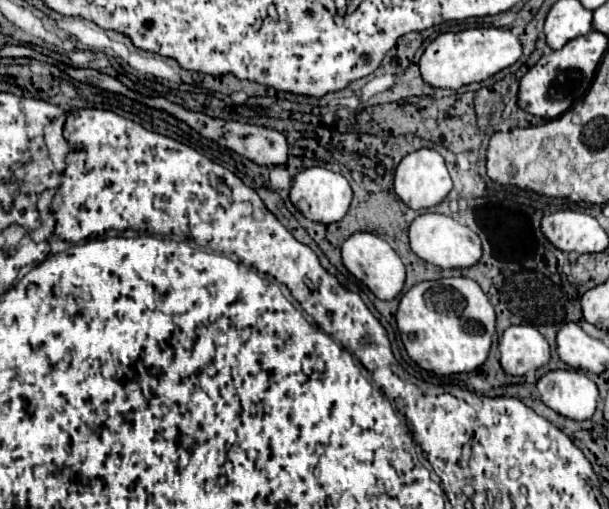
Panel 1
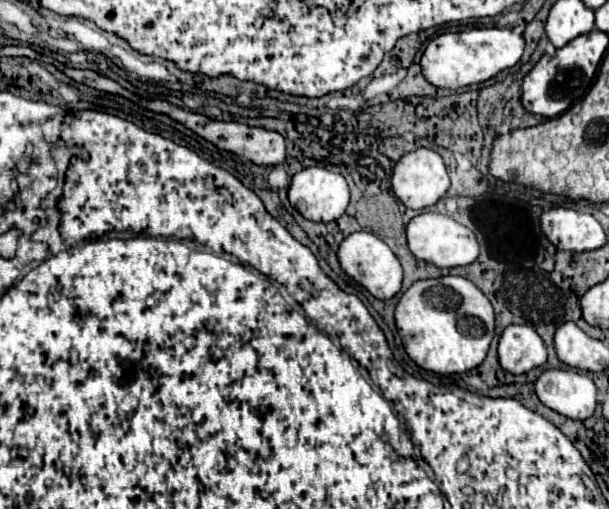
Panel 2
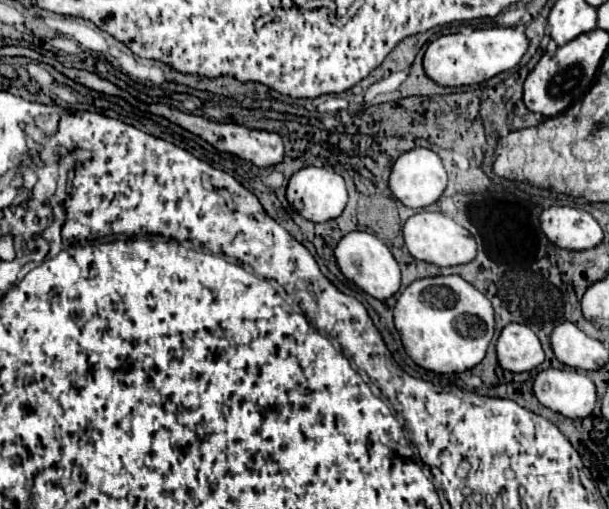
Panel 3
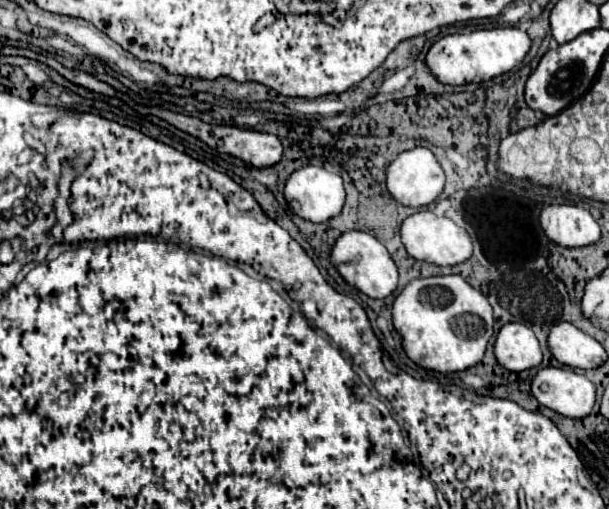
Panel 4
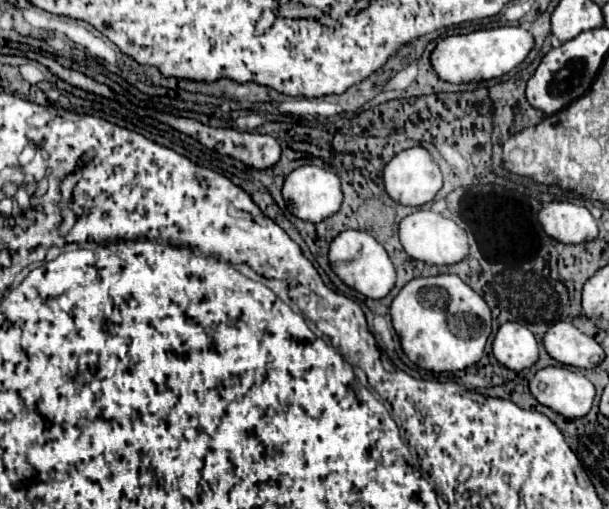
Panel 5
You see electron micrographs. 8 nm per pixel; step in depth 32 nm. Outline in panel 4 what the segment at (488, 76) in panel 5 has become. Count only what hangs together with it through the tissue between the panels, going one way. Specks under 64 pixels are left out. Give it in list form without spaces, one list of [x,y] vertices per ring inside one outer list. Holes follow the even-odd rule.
[[[518,26],[476,30],[470,34],[452,34],[440,38],[428,52],[426,64],[434,76],[444,84],[464,84],[464,82],[486,82],[494,76],[510,72],[516,64],[524,60],[532,46],[532,38],[526,30]]]

